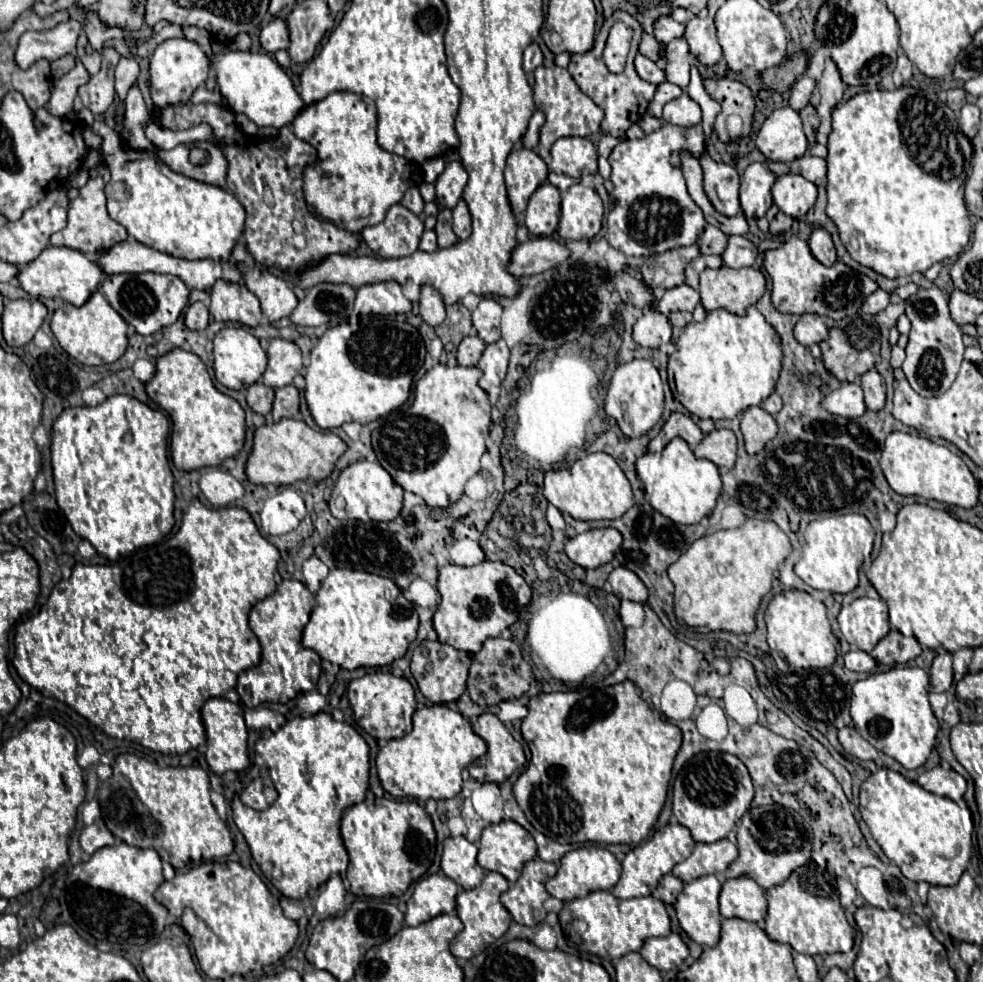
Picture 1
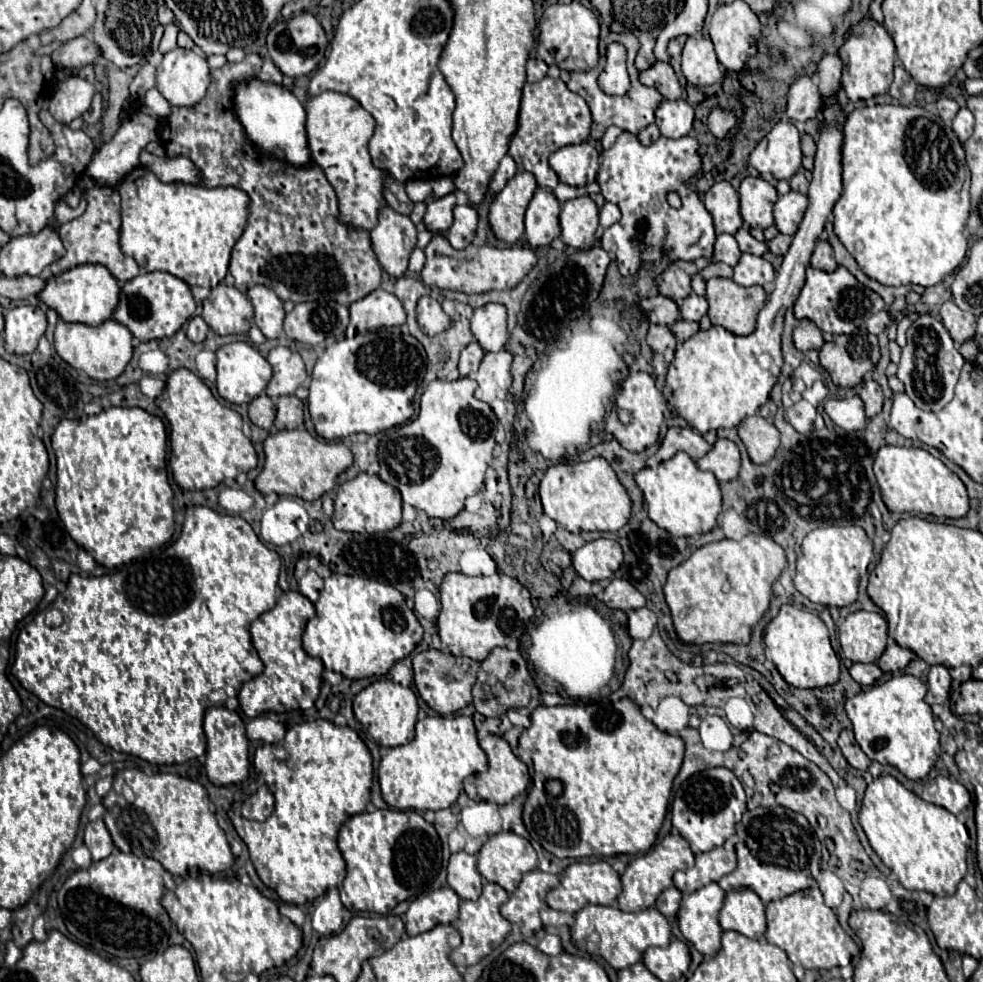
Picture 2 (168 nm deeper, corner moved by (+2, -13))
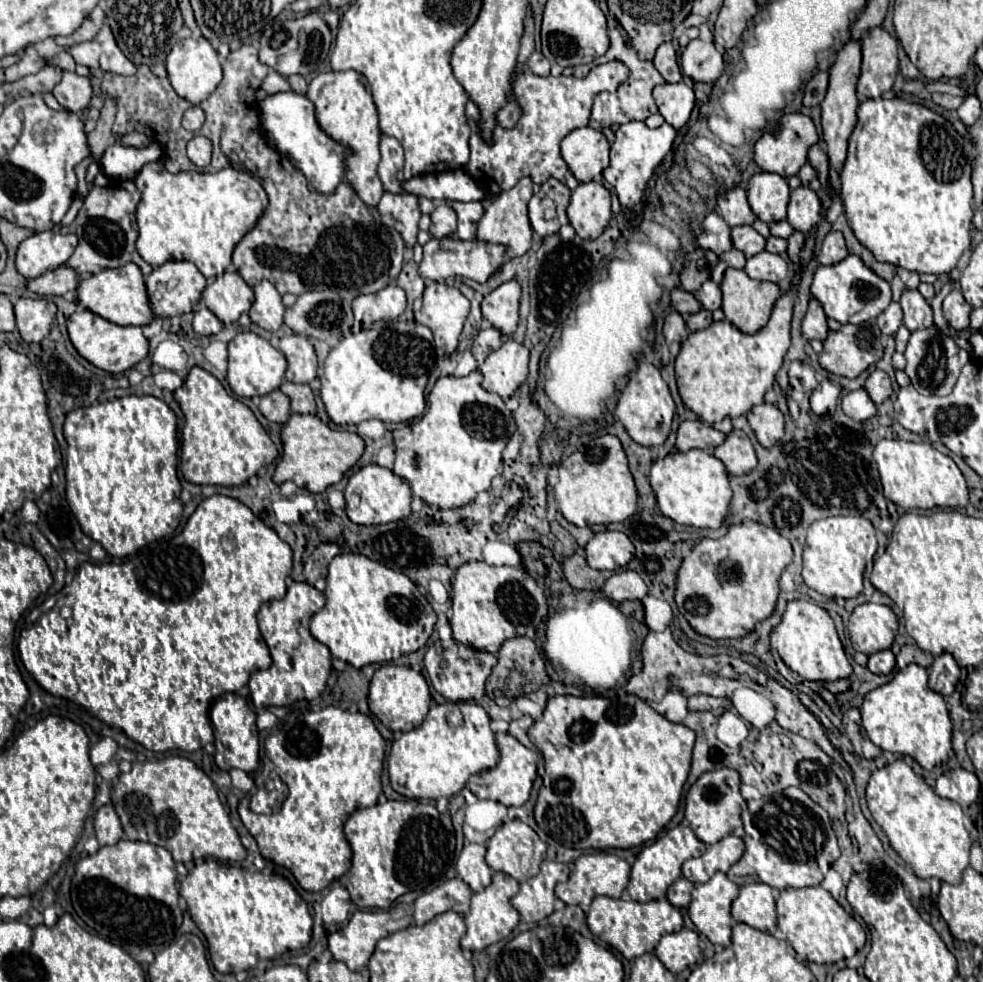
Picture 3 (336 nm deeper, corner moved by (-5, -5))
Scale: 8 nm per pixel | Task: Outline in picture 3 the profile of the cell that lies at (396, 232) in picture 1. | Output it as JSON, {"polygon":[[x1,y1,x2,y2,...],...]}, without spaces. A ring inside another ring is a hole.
{"polygon":[[384,193,378,211,382,215,382,223,388,227,394,227,402,233,408,247,414,245,414,239,418,235,418,219,420,219,420,207,416,195,394,195]]}

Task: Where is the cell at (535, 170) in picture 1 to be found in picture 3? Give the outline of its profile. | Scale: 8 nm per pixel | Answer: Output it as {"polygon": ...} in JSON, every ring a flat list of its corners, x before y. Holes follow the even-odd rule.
{"polygon":[[530,177,520,179,510,191,498,195,498,199,494,199,486,207,484,217,478,221,476,239,504,245,506,247,506,253,504,253,506,259,514,259,514,257,524,255,530,249,530,245,532,245,532,227,530,227,528,209,526,209,530,197,532,197,532,179]]}

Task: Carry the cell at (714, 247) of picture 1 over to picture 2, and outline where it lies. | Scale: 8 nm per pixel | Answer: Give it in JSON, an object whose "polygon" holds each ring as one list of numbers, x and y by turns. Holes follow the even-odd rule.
{"polygon":[[717,235,715,239,715,251,713,251,713,257,711,261,723,261,727,265,735,265,741,257,741,251,737,247,737,241,733,235]]}

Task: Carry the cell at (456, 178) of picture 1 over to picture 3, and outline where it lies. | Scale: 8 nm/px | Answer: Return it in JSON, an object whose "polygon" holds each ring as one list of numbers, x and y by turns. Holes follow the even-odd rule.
{"polygon":[[442,203,434,209,432,217,432,229,430,235,434,239,444,239,444,237,452,237,456,233,456,213,454,209,450,209,448,203]]}

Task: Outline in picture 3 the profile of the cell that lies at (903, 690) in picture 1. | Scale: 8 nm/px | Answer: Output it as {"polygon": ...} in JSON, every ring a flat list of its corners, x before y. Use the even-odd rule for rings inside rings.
{"polygon":[[912,663,898,671,890,683,872,689,864,697,860,715,862,725,876,747,910,755,924,769,934,769,936,765,948,761,952,753,952,721,948,717,946,701,942,695,928,689,928,671,920,665]]}

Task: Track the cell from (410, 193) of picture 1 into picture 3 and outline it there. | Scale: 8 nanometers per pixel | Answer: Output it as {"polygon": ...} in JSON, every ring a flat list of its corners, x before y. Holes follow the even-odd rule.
{"polygon":[[390,135,380,137,380,163,378,163,378,177,384,185,386,191,390,193,404,193,402,191,402,165,404,165,404,155,402,155,402,145,398,139]]}

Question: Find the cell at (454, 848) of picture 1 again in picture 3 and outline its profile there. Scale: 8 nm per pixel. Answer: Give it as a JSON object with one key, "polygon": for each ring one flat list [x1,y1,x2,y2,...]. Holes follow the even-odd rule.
{"polygon":[[468,843,462,849,462,855,460,855,458,863,456,863,458,877,464,879,470,885,472,891,482,891,492,881,492,869,484,861,484,855,486,855,486,847,484,845]]}

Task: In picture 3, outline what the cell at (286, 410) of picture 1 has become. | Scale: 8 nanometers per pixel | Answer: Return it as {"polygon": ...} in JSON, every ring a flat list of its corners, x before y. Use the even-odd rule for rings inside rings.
{"polygon":[[286,381,280,387,280,391,290,397,290,401,292,401,292,413,302,413,302,415,316,413,314,393,312,393,312,389,308,385,296,385,296,383]]}

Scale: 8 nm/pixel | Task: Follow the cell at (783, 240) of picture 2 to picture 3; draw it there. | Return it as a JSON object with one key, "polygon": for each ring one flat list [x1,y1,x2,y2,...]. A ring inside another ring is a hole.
{"polygon":[[794,231,792,237,788,239,788,257,792,259,794,265,800,263,800,251,802,251,804,243,806,243,806,235,798,233,798,231]]}

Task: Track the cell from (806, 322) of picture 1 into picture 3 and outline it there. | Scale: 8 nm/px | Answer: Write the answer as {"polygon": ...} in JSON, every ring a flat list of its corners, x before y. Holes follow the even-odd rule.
{"polygon":[[810,299,810,305,808,305,808,311,802,319,802,335,806,339,818,339,818,341,824,341,826,335,828,335,828,325,826,325,826,313,820,305,818,299]]}

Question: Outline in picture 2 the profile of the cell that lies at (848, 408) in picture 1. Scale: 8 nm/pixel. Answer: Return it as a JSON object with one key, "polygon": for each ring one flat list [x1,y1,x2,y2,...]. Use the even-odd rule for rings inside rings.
{"polygon":[[853,395,847,399,829,399,825,401,825,413,831,417,831,421,845,429,845,431,859,431,867,423,863,401,861,397]]}

